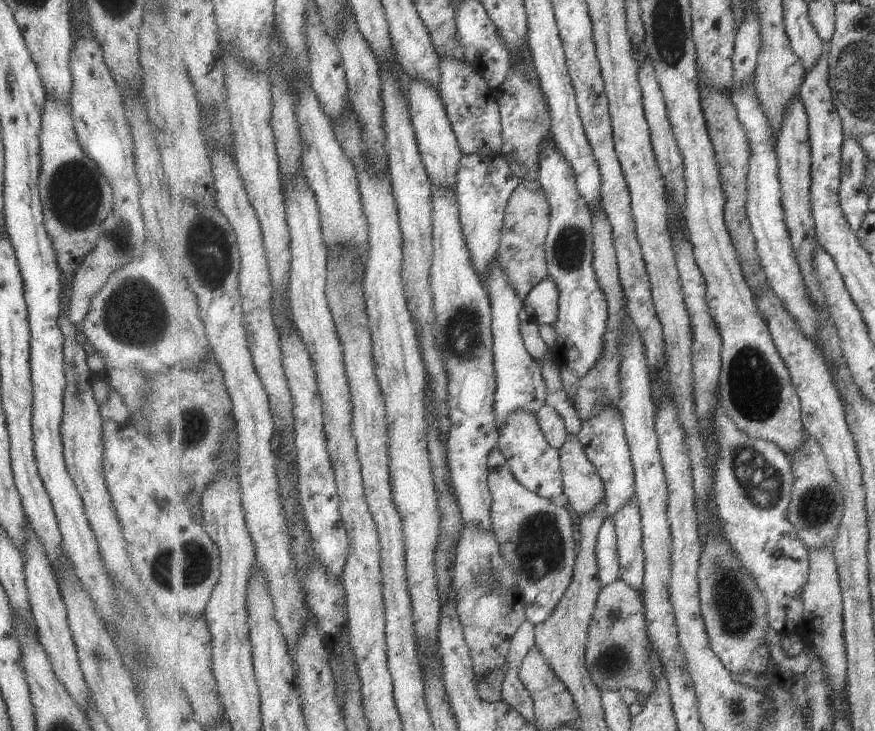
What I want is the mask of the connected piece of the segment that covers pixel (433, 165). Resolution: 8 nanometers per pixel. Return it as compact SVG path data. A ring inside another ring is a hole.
M412 79L410 84L410 115L414 121L414 129L418 140L418 147L422 153L422 161L433 185L455 190L458 184L460 163L465 154L458 143L454 125L450 121L446 105L442 101L440 92L430 84L417 79Z

